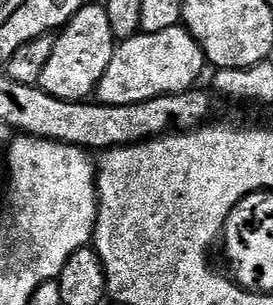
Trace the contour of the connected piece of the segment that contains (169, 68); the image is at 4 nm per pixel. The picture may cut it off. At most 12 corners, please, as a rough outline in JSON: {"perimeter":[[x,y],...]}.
{"perimeter":[[187,27],[117,46],[94,95],[181,95],[206,60]]}

